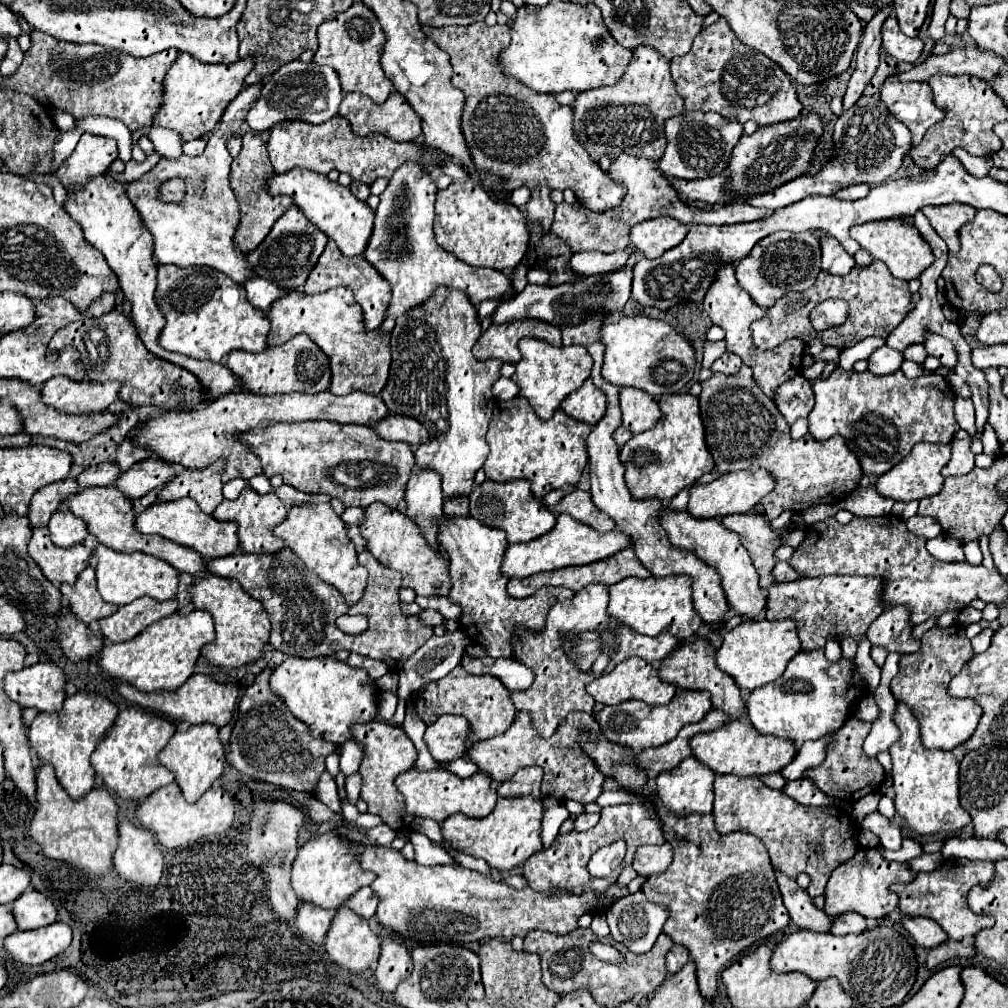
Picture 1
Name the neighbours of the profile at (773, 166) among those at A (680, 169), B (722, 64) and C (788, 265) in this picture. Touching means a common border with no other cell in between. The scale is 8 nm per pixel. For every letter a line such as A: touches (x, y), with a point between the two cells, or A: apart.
A: touches (731, 152)
B: touches (780, 122)
C: apart

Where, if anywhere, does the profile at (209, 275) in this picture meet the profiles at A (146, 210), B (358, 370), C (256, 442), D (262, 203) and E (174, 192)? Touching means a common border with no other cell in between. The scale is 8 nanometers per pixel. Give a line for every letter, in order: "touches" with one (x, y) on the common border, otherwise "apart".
A: touches (203, 265)
B: touches (269, 328)
C: apart
D: apart
E: apart

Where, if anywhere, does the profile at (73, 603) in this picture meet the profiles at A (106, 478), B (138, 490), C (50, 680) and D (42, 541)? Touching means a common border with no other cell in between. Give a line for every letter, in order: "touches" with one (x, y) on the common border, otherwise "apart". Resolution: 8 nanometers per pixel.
A: apart
B: apart
C: apart
D: touches (77, 577)

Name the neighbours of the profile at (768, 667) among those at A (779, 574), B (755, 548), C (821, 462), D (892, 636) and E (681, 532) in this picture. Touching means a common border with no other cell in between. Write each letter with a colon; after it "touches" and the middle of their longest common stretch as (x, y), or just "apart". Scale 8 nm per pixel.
A: apart
B: apart
C: apart
D: apart
E: touches (754, 619)

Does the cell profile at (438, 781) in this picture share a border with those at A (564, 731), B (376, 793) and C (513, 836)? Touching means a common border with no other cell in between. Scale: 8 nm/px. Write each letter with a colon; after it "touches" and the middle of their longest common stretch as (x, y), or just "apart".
A: touches (488, 776)
B: touches (400, 793)
C: touches (469, 816)

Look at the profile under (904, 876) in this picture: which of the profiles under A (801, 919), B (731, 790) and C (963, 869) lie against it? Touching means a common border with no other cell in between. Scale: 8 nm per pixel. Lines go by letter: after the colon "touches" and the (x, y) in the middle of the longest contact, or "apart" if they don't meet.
A: touches (827, 914)
B: touches (835, 868)
C: touches (896, 893)

